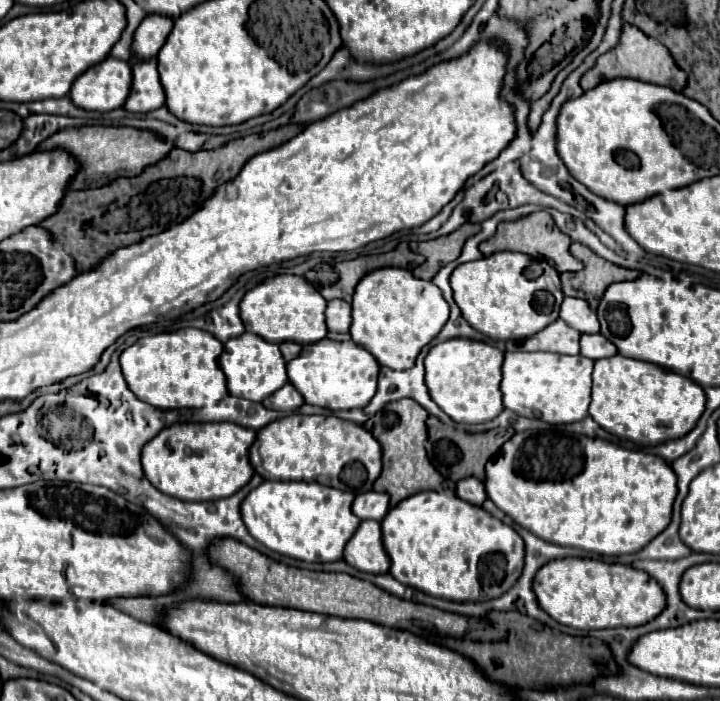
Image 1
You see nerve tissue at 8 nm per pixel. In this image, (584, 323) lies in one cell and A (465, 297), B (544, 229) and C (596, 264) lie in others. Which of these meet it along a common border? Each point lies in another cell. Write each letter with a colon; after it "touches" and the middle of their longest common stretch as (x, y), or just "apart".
A: touches (560, 307)
B: apart
C: touches (584, 299)

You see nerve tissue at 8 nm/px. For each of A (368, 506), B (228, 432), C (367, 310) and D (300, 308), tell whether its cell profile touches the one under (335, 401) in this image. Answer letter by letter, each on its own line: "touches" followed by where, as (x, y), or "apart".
A: apart
B: apart
C: touches (366, 350)
D: touches (313, 342)

